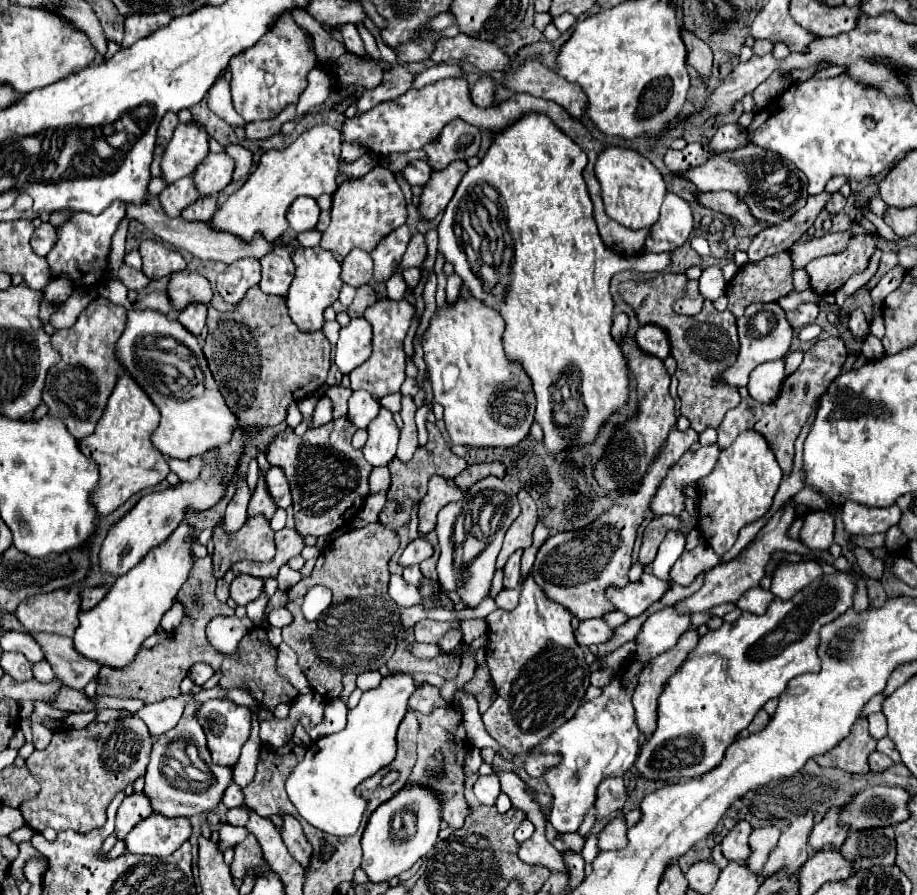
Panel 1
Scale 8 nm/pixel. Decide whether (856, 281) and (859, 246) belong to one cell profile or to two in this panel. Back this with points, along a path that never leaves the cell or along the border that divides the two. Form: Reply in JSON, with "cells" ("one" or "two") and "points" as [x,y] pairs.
{"cells":"two","points":[[834,293],[851,276],[866,270],[876,249]]}

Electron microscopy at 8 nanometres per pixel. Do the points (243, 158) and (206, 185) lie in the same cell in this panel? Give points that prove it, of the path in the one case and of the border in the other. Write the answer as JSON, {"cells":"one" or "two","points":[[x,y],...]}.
{"cells":"two","points":[[225,151],[229,156],[231,156],[235,163],[235,169],[233,172],[232,180]]}

